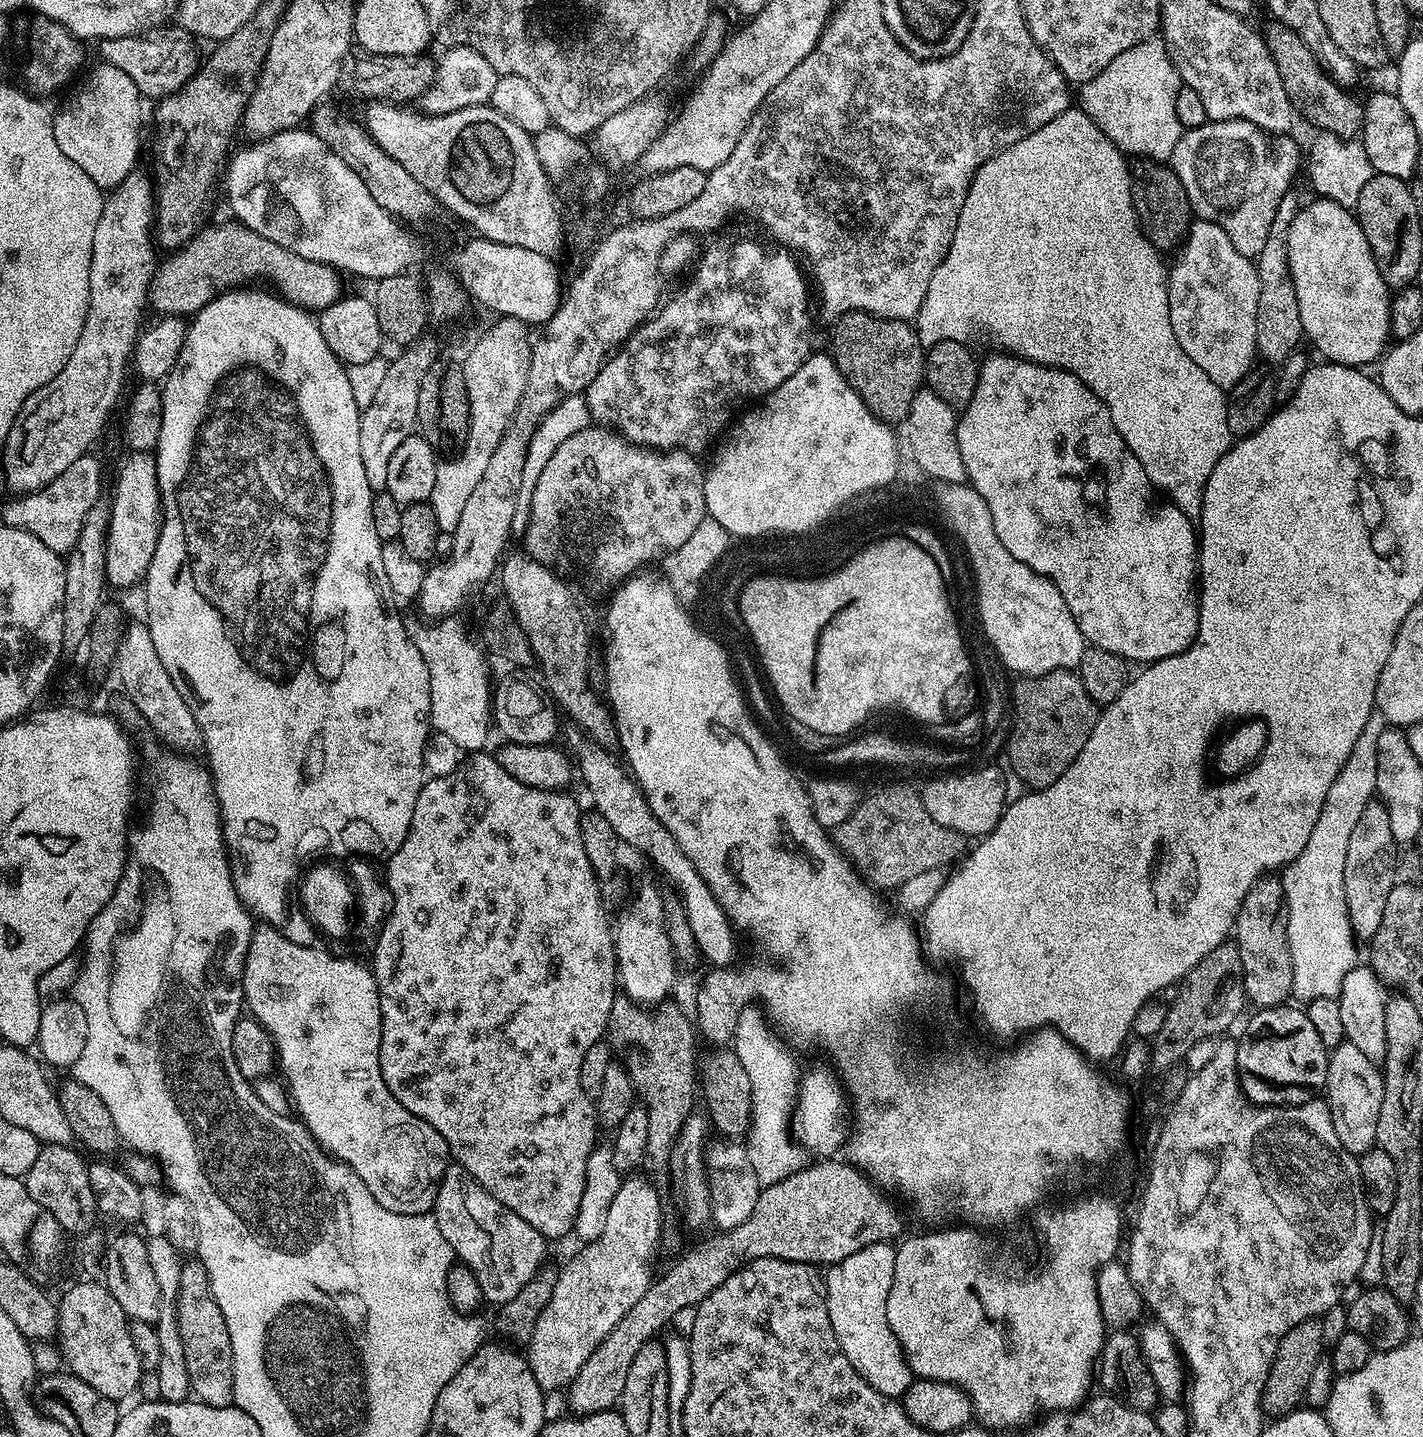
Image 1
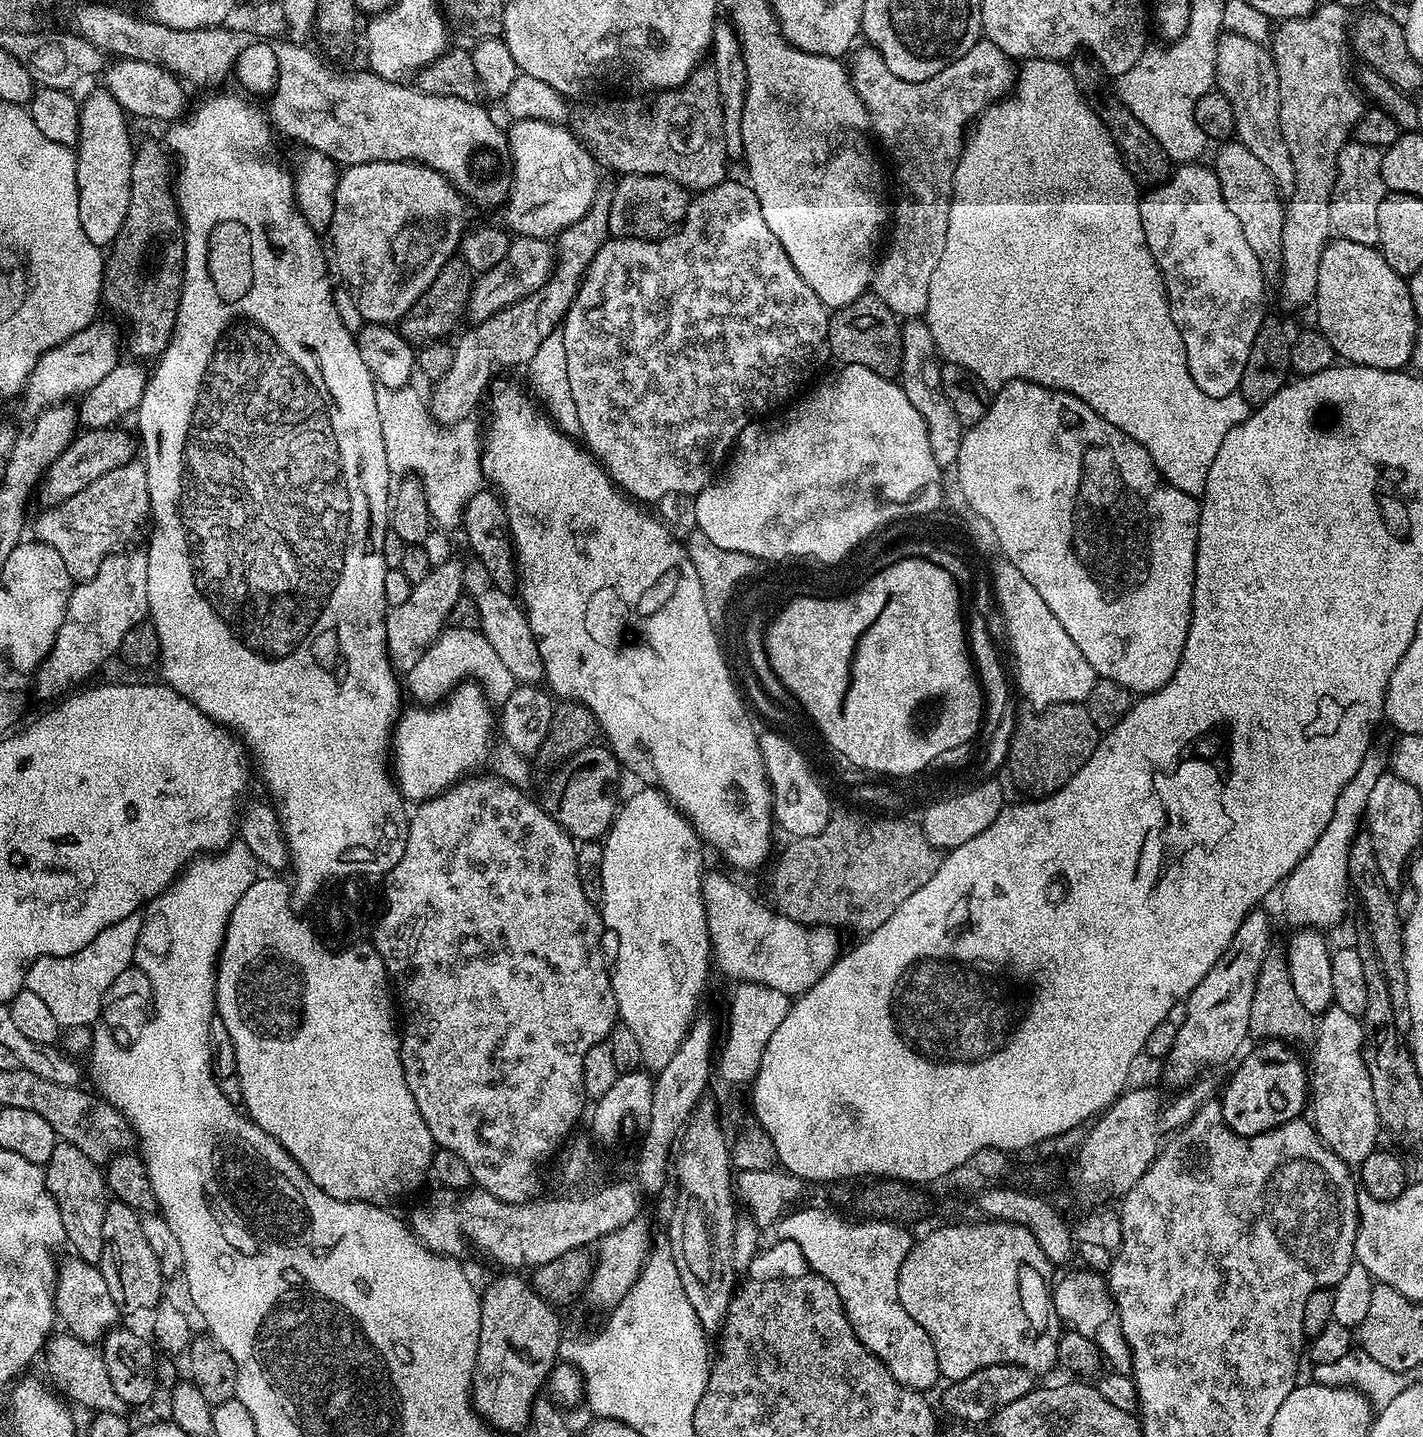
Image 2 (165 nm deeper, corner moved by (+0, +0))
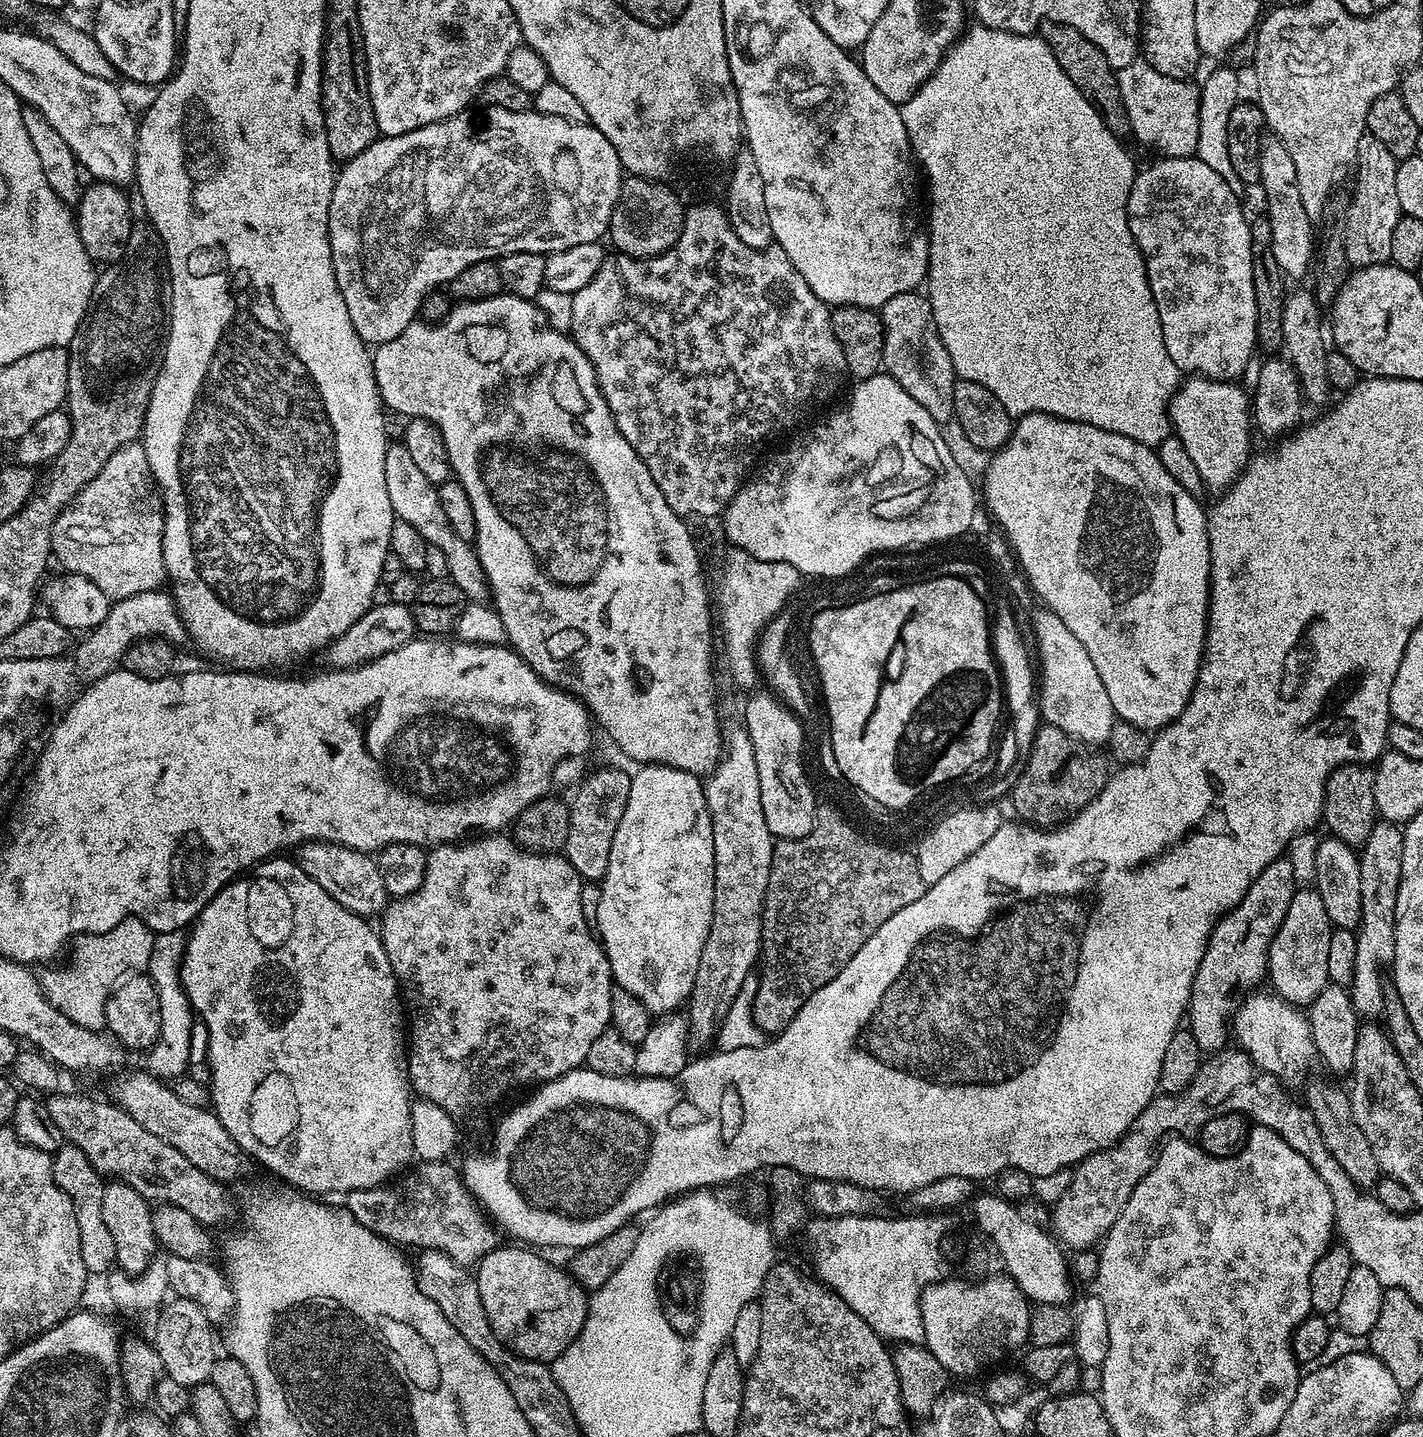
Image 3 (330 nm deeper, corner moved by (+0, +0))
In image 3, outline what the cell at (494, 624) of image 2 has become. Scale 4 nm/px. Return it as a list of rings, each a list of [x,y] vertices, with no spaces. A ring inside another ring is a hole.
[[[396,440],[388,445],[385,479],[393,515],[413,526],[422,538],[426,538],[429,545],[442,550],[446,556],[448,577],[462,590],[465,599],[472,602],[485,601],[489,595],[488,584],[473,543],[451,526],[446,510],[442,507],[439,487],[417,467],[408,448],[401,441]]]

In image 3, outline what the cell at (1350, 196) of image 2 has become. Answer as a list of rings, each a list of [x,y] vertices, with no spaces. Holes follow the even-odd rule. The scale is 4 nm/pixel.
[[[1365,134],[1358,142],[1354,161],[1356,193],[1352,196],[1352,205],[1348,208],[1348,217],[1345,218],[1342,229],[1344,253],[1353,269],[1387,264],[1392,259],[1390,242],[1394,226],[1398,226],[1402,215],[1396,185],[1397,163],[1394,154],[1371,134]]]

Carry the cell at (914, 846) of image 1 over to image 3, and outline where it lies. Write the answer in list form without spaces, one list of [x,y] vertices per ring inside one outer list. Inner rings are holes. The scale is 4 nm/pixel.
[[[825,815],[818,826],[813,826],[810,834],[806,834],[806,838],[776,840],[772,845],[770,882],[766,882],[764,909],[760,915],[760,959],[758,961],[760,985],[753,1002],[754,1022],[757,1026],[766,1034],[775,1034],[781,1032],[786,1026],[790,1026],[794,1014],[798,1014],[798,1010],[802,1010],[806,998],[810,998],[810,994],[814,994],[814,990],[822,990],[822,986],[826,986],[826,982],[830,982],[830,978],[838,975],[842,966],[846,966],[846,962],[850,962],[850,958],[854,958],[854,954],[858,954],[858,950],[862,950],[862,946],[866,946],[866,942],[878,930],[878,926],[882,926],[882,922],[886,922],[886,918],[894,918],[894,914],[898,914],[898,910],[902,910],[902,906],[910,906],[910,902],[918,902],[918,898],[922,898],[925,887],[926,885],[922,882],[922,874],[918,874],[918,864],[912,863],[912,859],[900,855],[899,852],[890,852],[884,848],[864,844],[864,841],[853,835],[845,824],[838,822],[837,818],[830,815]]]

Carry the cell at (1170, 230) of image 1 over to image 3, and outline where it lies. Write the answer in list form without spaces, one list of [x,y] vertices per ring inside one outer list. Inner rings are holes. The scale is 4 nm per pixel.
[[[1045,22],[1040,25],[1038,34],[1048,43],[1054,58],[1058,58],[1058,66],[1066,70],[1066,78],[1070,78],[1070,82],[1074,82],[1074,86],[1082,90],[1082,94],[1096,107],[1108,129],[1115,136],[1123,137],[1130,129],[1130,118],[1124,109],[1117,73],[1110,62],[1106,62],[1106,54],[1102,54],[1102,50],[1098,50],[1098,46],[1094,46],[1094,42],[1086,38],[1086,34],[1074,30],[1074,26]]]

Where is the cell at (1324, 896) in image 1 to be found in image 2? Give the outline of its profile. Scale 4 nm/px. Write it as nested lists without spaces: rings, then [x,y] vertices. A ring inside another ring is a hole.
[[[1373,746],[1366,750],[1366,758],[1362,758],[1362,763],[1358,765],[1358,771],[1354,773],[1354,778],[1350,778],[1350,782],[1346,782],[1346,786],[1342,786],[1342,794],[1338,794],[1338,802],[1334,806],[1334,814],[1330,814],[1330,822],[1326,826],[1326,830],[1322,830],[1318,842],[1314,842],[1310,854],[1306,854],[1306,858],[1302,858],[1302,862],[1298,862],[1296,869],[1282,882],[1284,912],[1293,920],[1293,925],[1315,926],[1317,929],[1327,930],[1326,928],[1331,924],[1336,924],[1343,918],[1344,907],[1348,904],[1348,896],[1350,900],[1350,885],[1348,883],[1350,842],[1356,837],[1356,833],[1361,831],[1362,817],[1367,813],[1370,794],[1374,791],[1378,778],[1382,778],[1382,774],[1389,764],[1390,756],[1385,749],[1383,752],[1379,746]]]

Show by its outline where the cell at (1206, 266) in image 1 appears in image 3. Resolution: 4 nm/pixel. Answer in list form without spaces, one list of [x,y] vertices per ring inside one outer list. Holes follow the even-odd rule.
[[[1193,154],[1191,156],[1164,156],[1163,158],[1156,158],[1149,168],[1141,167],[1136,173],[1136,181],[1134,186],[1130,190],[1130,198],[1128,199],[1128,205],[1126,206],[1126,214],[1128,215],[1128,225],[1130,226],[1130,234],[1134,238],[1134,242],[1138,246],[1138,250],[1144,256],[1144,266],[1146,268],[1146,274],[1148,275],[1148,281],[1150,282],[1150,290],[1152,291],[1152,297],[1154,302],[1158,306],[1158,322],[1162,322],[1162,342],[1166,342],[1166,354],[1170,354],[1170,358],[1174,358],[1174,366],[1178,366],[1181,373],[1195,374],[1197,376],[1204,376],[1207,380],[1230,380],[1233,382],[1239,381],[1244,375],[1246,366],[1253,363],[1254,356],[1252,351],[1257,351],[1258,345],[1256,342],[1256,323],[1258,322],[1258,302],[1254,298],[1254,262],[1252,261],[1252,226],[1249,217],[1244,217],[1244,208],[1240,205],[1240,200],[1236,197],[1234,189],[1228,185],[1229,177],[1219,172],[1216,168],[1211,168],[1204,160],[1199,160],[1199,155]]]

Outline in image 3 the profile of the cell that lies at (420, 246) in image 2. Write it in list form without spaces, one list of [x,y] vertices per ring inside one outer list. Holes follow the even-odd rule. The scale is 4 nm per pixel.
[[[493,106],[478,108],[477,112],[465,110],[445,120],[422,126],[418,130],[410,130],[406,134],[380,136],[370,146],[366,146],[362,154],[345,161],[337,171],[334,194],[330,198],[328,211],[330,254],[334,262],[338,290],[346,302],[346,310],[350,310],[350,322],[354,322],[358,338],[362,338],[369,346],[379,346],[398,338],[398,334],[402,334],[402,330],[406,330],[406,326],[410,326],[419,317],[424,299],[441,286],[451,285],[452,281],[458,278],[458,274],[462,274],[466,266],[474,266],[474,262],[496,260],[512,252],[547,254],[570,250],[570,246],[597,242],[608,231],[610,214],[614,214],[614,202],[618,202],[618,190],[626,173],[614,146],[606,142],[606,134],[602,134],[589,123],[566,122],[566,118],[550,118],[535,110],[515,113]]]

